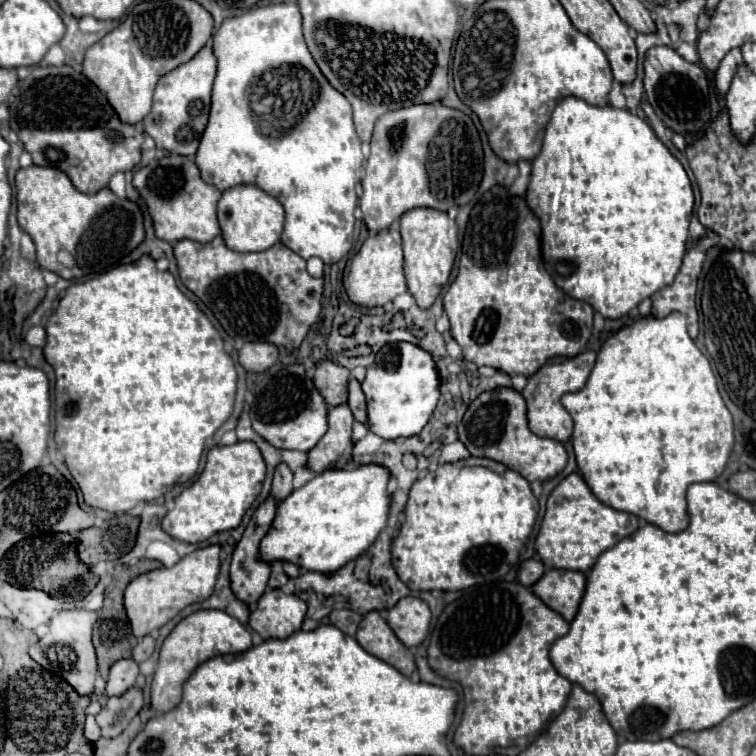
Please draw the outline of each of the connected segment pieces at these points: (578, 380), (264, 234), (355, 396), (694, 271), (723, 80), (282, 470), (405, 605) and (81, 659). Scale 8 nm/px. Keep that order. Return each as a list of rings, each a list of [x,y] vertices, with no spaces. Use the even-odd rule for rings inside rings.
[[[585,350],[573,358],[561,358],[555,362],[547,362],[539,372],[535,372],[529,378],[529,384],[521,392],[523,398],[527,400],[527,418],[529,418],[529,428],[537,436],[553,438],[559,442],[567,442],[573,434],[573,420],[569,412],[561,404],[561,396],[567,392],[577,392],[585,386],[587,376],[591,374],[591,368],[595,364],[597,354],[593,350]]]
[[[239,184],[223,192],[219,200],[219,224],[227,248],[235,252],[263,252],[279,242],[285,212],[277,198],[269,196],[253,184]]]
[[[351,378],[349,380],[349,408],[353,410],[353,416],[357,422],[361,424],[367,424],[367,412],[365,412],[365,394],[361,390],[361,384]]]
[[[707,230],[707,236],[699,240],[683,258],[683,266],[677,272],[671,286],[655,292],[651,296],[653,300],[653,316],[665,318],[671,312],[687,314],[689,328],[699,328],[699,316],[695,308],[695,290],[697,290],[697,276],[701,272],[701,264],[705,260],[707,248],[717,244],[719,236],[711,230]]]
[[[733,48],[731,52],[727,52],[727,56],[721,60],[719,64],[719,70],[715,74],[715,84],[719,88],[721,94],[725,94],[731,86],[731,80],[733,80],[733,74],[737,70],[737,64],[743,60],[741,56],[741,48]]]
[[[279,464],[277,470],[275,470],[273,488],[271,488],[271,496],[273,496],[277,502],[281,502],[283,498],[287,498],[287,496],[293,492],[291,480],[293,480],[293,472],[289,470],[289,466],[287,466],[287,464]]]
[[[407,596],[387,612],[387,622],[397,638],[405,646],[413,648],[419,646],[429,634],[431,610],[421,598]]]
[[[71,610],[61,612],[51,620],[51,630],[29,648],[29,656],[47,668],[53,674],[63,676],[81,696],[93,694],[93,684],[97,678],[97,660],[95,660],[95,648],[91,644],[91,630],[97,620],[97,612],[87,610]]]

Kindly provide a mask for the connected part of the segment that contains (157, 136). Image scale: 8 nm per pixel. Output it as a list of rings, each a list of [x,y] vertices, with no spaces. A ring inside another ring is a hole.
[[[207,42],[189,62],[165,74],[153,94],[153,108],[145,116],[145,132],[155,140],[157,148],[177,152],[181,156],[195,156],[201,134],[207,126],[211,88],[217,74],[217,58],[213,54],[211,42]]]

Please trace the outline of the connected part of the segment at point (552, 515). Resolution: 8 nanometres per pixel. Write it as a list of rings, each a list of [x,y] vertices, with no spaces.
[[[573,472],[557,484],[547,500],[547,512],[535,540],[535,550],[541,556],[543,564],[549,568],[587,572],[595,564],[599,554],[613,548],[617,540],[633,534],[637,528],[637,516],[599,502],[583,476]]]

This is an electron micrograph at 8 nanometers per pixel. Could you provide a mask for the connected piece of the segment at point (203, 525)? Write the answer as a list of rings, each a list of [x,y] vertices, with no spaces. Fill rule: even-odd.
[[[237,442],[233,446],[211,448],[201,476],[175,498],[173,510],[169,510],[163,518],[163,530],[175,540],[199,544],[217,532],[237,528],[243,514],[261,494],[265,472],[265,460],[255,442]]]

